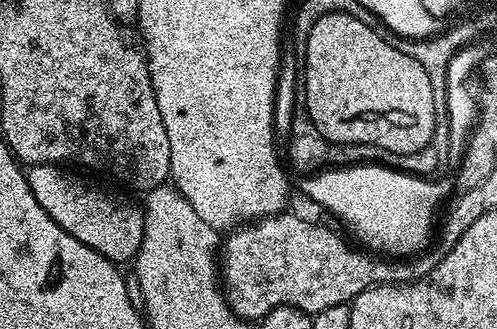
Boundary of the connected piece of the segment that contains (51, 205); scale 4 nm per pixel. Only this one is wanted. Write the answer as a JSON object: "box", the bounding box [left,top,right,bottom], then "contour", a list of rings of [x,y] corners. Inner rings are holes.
{"box":[28,164,144,266],"contour":[[[34,164],[28,169],[35,202],[39,202],[39,206],[43,206],[49,217],[60,228],[67,230],[71,238],[79,238],[83,246],[91,246],[91,250],[103,254],[103,258],[112,260],[118,266],[124,265],[124,260],[132,261],[143,242],[144,211],[138,205],[136,208],[133,204],[124,204],[108,196],[101,188],[92,188],[87,181],[65,170],[56,164]]]}

